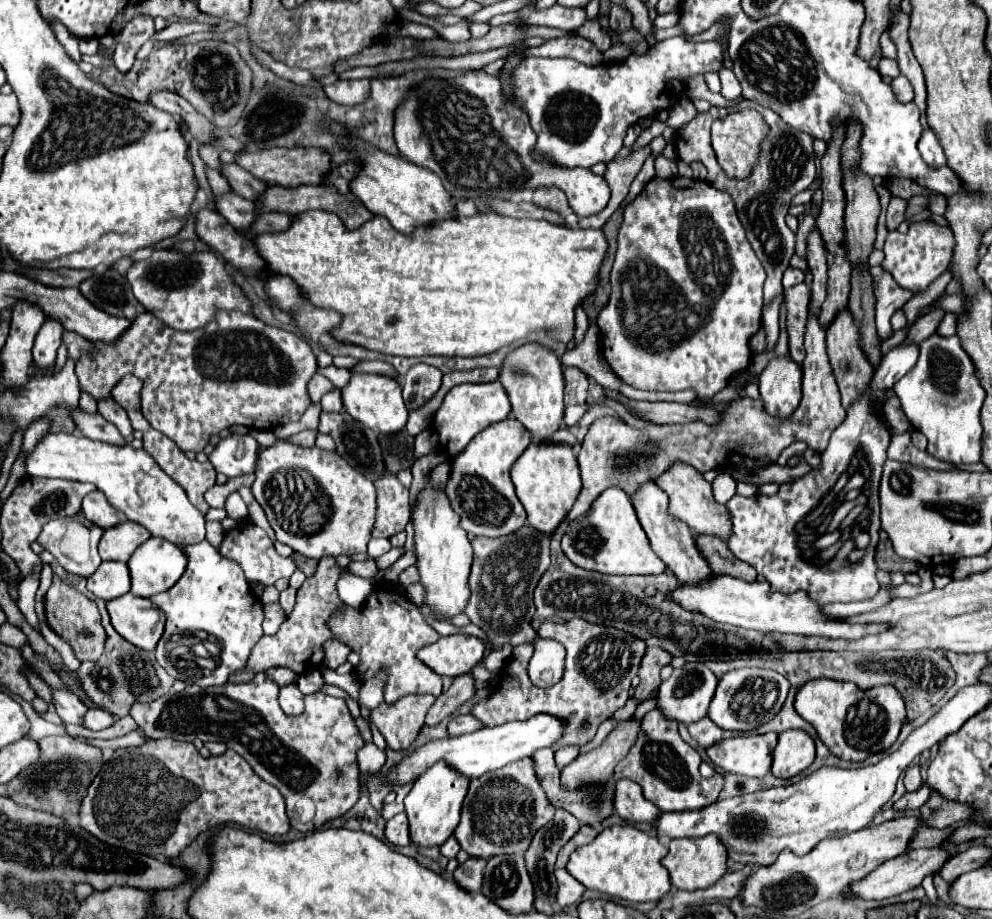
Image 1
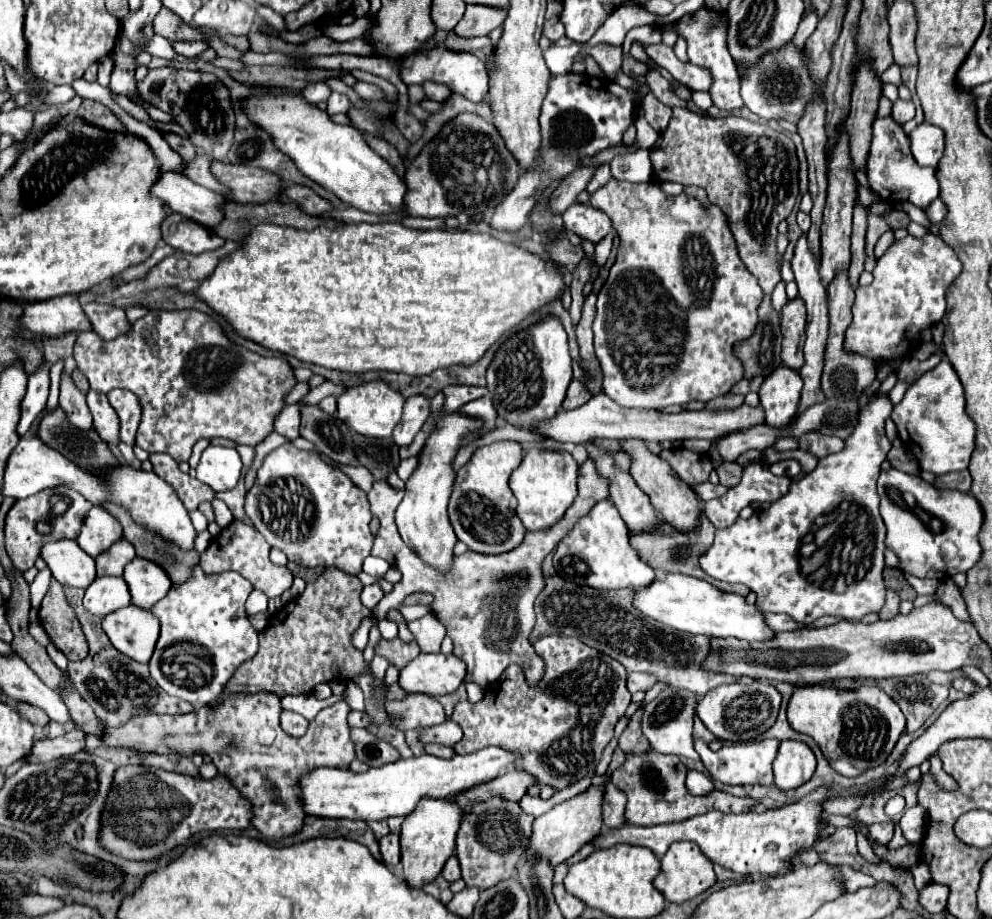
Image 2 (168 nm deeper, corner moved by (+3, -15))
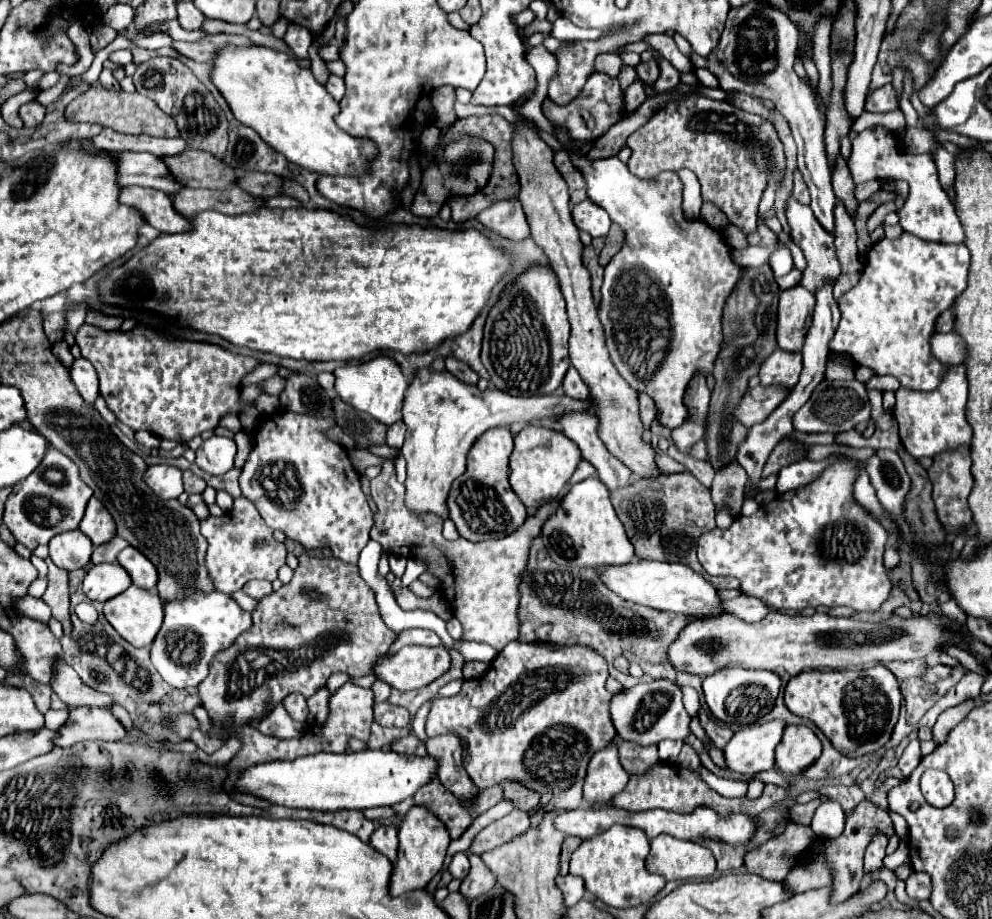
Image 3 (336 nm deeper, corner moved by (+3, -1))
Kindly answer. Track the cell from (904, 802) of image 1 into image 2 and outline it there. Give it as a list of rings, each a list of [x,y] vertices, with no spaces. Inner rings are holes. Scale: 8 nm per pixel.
[[[885,821],[885,823],[875,823],[869,825],[869,837],[881,845],[887,845],[895,833],[895,821]]]

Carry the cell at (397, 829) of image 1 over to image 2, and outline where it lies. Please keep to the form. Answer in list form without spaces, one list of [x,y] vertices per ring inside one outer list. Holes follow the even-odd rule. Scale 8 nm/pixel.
[[[389,833],[385,835],[383,839],[379,839],[379,845],[381,845],[381,855],[383,855],[383,861],[389,865],[389,867],[395,867],[399,863],[399,835],[395,833]]]

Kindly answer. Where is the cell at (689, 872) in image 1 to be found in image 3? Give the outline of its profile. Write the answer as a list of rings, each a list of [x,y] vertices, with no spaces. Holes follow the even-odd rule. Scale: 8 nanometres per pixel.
[[[659,835],[651,839],[647,871],[663,875],[667,881],[703,879],[715,875],[715,857],[707,847],[699,843]]]

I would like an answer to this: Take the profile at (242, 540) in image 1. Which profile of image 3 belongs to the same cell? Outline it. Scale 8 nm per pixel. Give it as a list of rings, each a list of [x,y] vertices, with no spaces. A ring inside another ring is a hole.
[[[237,497],[233,509],[221,517],[205,517],[201,521],[201,533],[209,541],[207,549],[207,569],[215,583],[215,589],[221,593],[239,591],[251,579],[277,579],[277,569],[285,565],[285,545],[273,537],[273,531],[265,525],[255,505],[245,497]]]

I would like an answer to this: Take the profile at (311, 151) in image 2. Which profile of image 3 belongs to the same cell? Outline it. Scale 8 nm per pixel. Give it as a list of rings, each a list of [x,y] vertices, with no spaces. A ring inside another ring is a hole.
[[[223,45],[211,63],[211,81],[225,97],[229,109],[241,125],[247,125],[259,133],[259,137],[271,145],[275,151],[283,153],[287,161],[315,171],[319,175],[363,175],[367,169],[367,159],[377,153],[371,141],[361,141],[337,127],[335,115],[339,113],[339,103],[327,93],[327,89],[315,81],[311,69],[299,67],[295,57],[283,51],[275,51],[263,45]]]

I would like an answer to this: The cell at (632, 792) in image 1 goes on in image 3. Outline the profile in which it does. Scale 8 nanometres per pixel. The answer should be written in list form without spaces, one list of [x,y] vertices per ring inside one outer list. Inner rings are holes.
[[[609,743],[589,761],[587,777],[583,783],[583,799],[591,807],[609,805],[609,801],[625,789],[627,781],[629,773],[619,763],[617,745]]]

